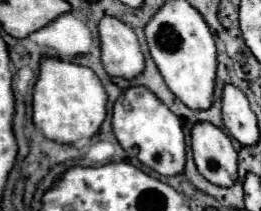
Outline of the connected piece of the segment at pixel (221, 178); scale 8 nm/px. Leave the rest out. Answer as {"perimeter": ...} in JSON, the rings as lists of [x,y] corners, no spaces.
{"perimeter":[[[199,122],[191,130],[191,138],[199,172],[215,186],[233,186],[237,180],[237,152],[229,136],[209,122]]]}

